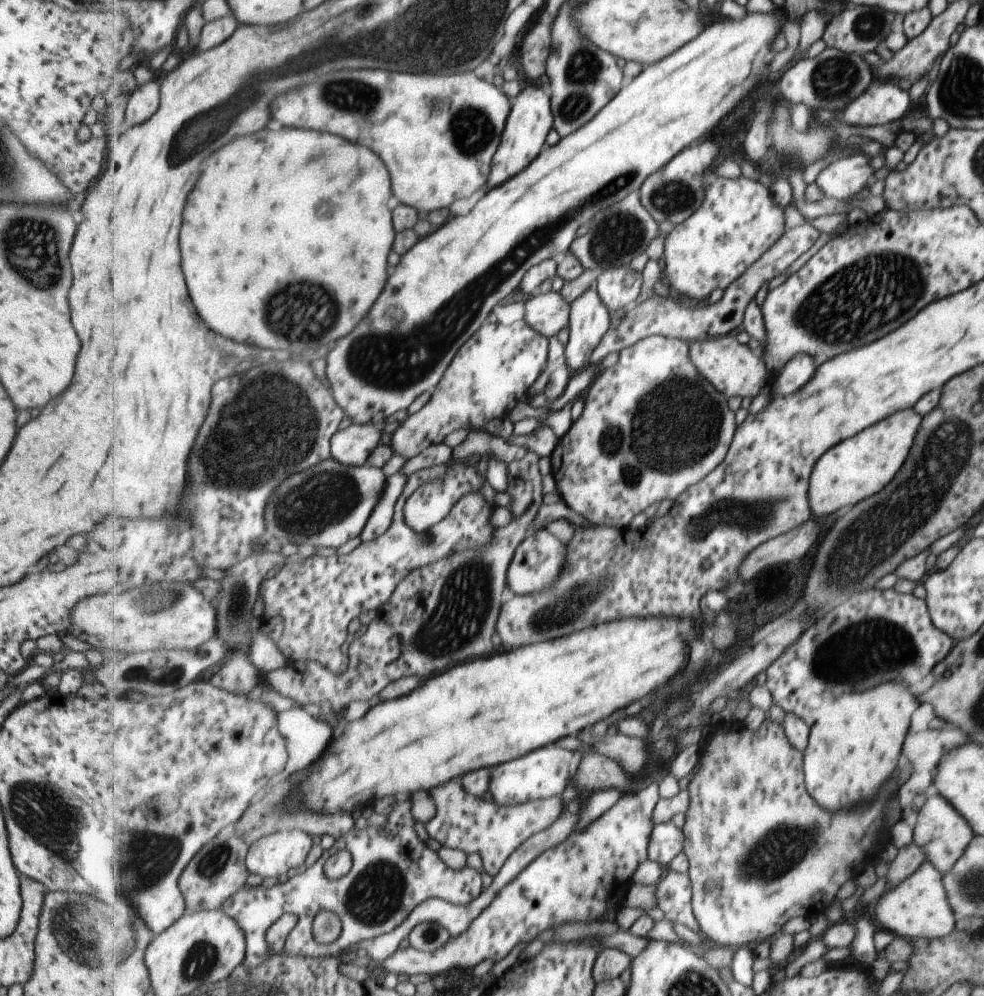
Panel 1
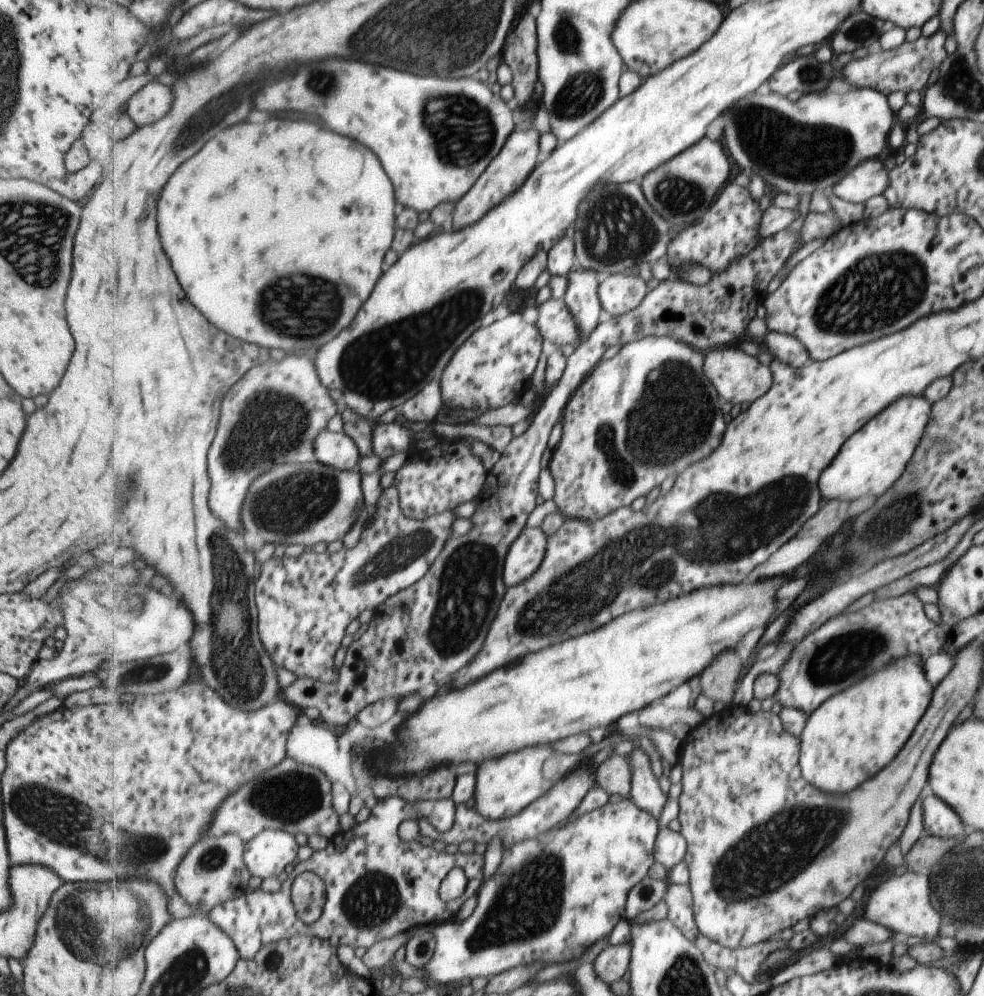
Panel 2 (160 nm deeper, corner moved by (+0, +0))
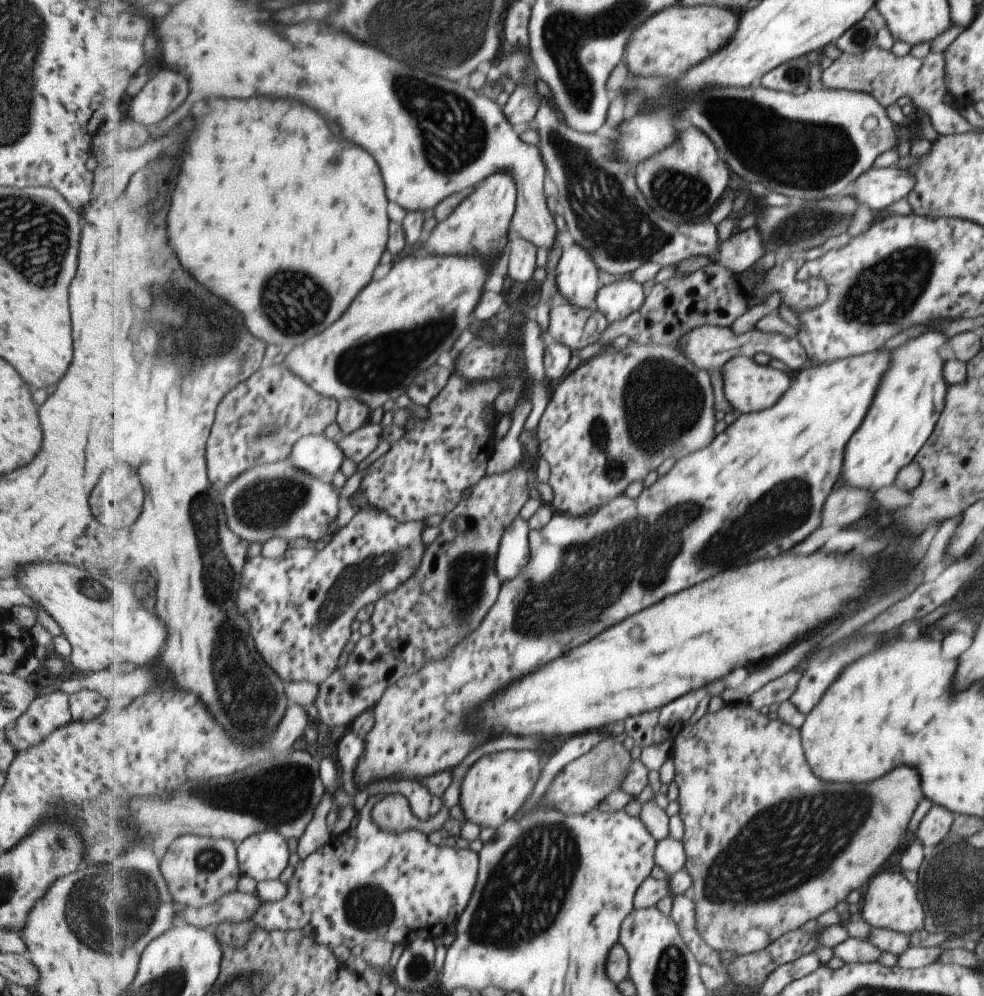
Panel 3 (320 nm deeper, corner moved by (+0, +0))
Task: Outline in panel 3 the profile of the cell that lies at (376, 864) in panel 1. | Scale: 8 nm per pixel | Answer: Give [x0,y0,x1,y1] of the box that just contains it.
[214,780,480,952]

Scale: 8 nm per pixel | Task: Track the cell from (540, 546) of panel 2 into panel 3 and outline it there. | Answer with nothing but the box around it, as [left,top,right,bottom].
[496,516,533,583]

